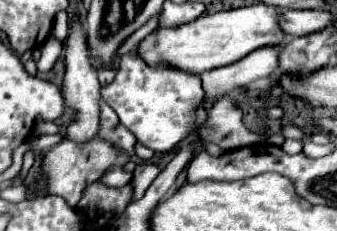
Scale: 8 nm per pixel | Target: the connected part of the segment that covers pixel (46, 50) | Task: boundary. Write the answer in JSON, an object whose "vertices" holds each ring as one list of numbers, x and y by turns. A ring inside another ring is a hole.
{"vertices":[[49,35,47,41,41,45,41,59,37,61,37,69,49,71,53,67,55,59,61,55,61,49,63,49,63,43,55,35]]}

